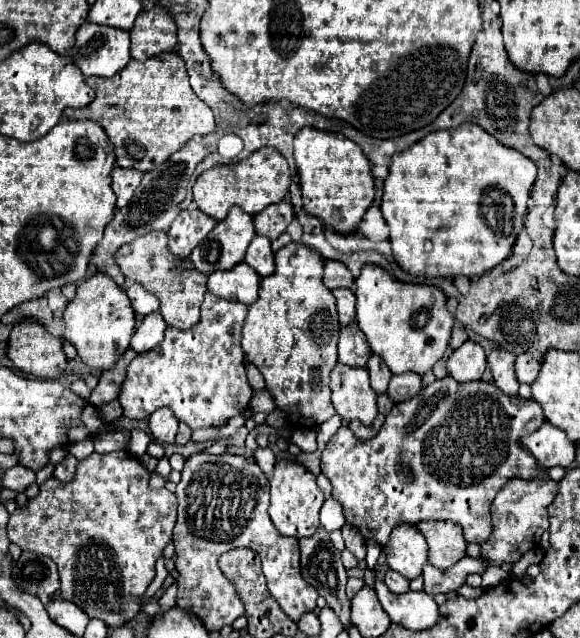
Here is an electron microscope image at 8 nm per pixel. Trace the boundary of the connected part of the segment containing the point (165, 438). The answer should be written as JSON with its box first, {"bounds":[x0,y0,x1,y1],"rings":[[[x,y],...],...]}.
{"bounds":[149,407,179,443],"rings":[[[161,407],[149,417],[151,435],[159,443],[173,443],[175,433],[177,433],[177,425],[179,423],[177,423],[177,419],[169,407]]]}

